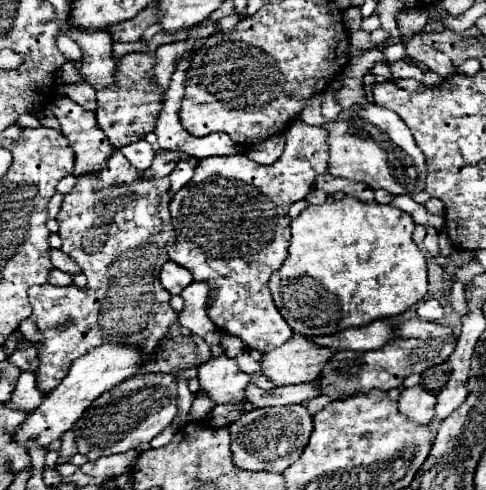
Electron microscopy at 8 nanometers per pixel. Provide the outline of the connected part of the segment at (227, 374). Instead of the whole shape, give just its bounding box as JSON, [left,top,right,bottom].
[199,354,249,410]

